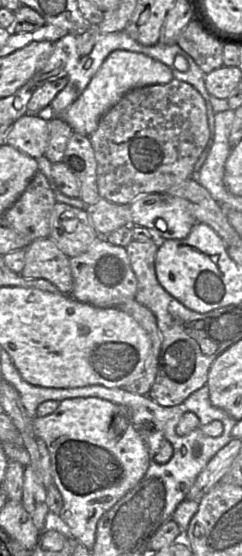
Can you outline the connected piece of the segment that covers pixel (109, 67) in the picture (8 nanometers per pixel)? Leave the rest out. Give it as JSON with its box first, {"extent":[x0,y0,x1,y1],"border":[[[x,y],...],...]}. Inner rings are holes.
{"extent":[61,50,173,137],"border":[[[115,50],[108,55],[89,84],[77,100],[66,108],[61,118],[74,133],[90,137],[103,115],[129,91],[148,85],[167,84],[173,79],[170,68],[154,58],[138,52]]]}

